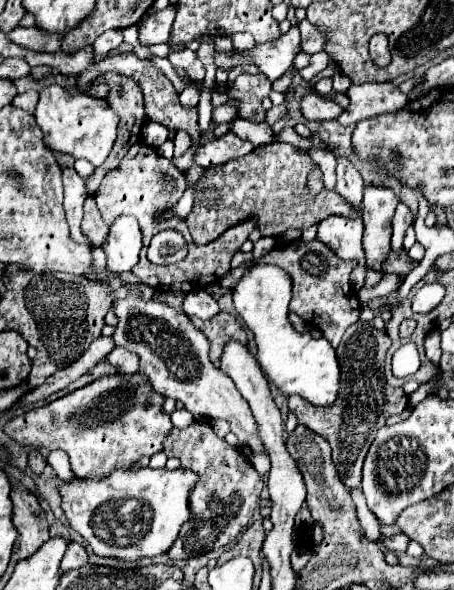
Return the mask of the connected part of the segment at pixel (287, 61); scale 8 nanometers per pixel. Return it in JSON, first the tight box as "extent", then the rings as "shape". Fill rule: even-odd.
{"extent":[215,26,301,80],"shape":[[[293,26],[287,34],[279,36],[277,40],[255,44],[249,52],[233,50],[227,54],[227,52],[215,50],[215,66],[225,72],[231,72],[237,66],[255,66],[269,80],[275,80],[289,70],[295,54],[301,52],[299,42],[301,38],[297,32],[297,26]]]}

